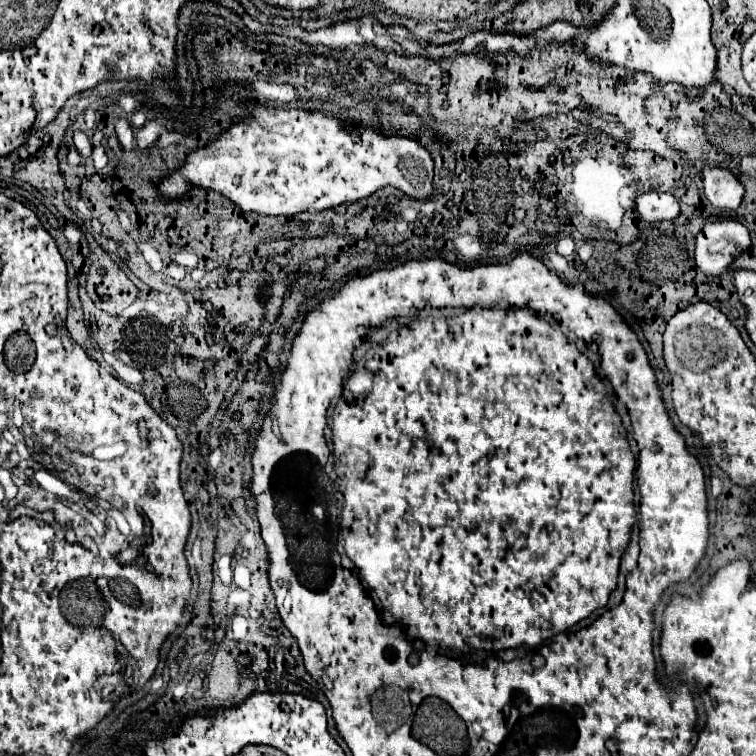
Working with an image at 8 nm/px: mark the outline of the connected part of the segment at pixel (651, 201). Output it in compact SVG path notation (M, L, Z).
M642 193L634 199L638 213L646 221L674 221L680 215L680 207L670 193Z

